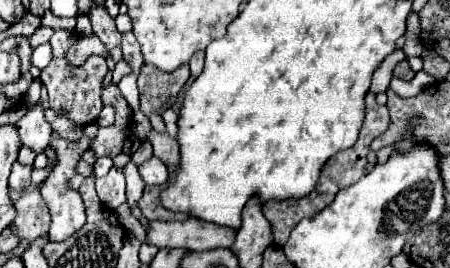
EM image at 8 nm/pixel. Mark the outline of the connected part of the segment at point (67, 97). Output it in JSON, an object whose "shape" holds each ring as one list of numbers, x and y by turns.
{"shape":[[56,30,50,38,50,46,54,50,52,62,42,70,40,78,48,90,50,96,50,108,56,114,62,114,64,118,72,120,74,124,90,124,94,118,100,116,102,100,100,100,100,86,106,76,106,60,104,56,88,56,82,66,74,66,68,62,66,52,80,40,76,30]]}

